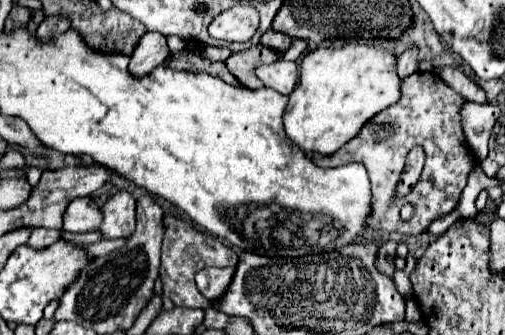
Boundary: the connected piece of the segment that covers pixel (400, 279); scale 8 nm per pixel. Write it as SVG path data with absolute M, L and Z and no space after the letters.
M409 254L407 256L407 266L403 268L403 270L397 270L395 272L395 286L397 286L397 290L401 292L401 294L411 294L411 282L409 282L409 274L413 272L413 268L415 268L415 264L417 264L417 260Z

